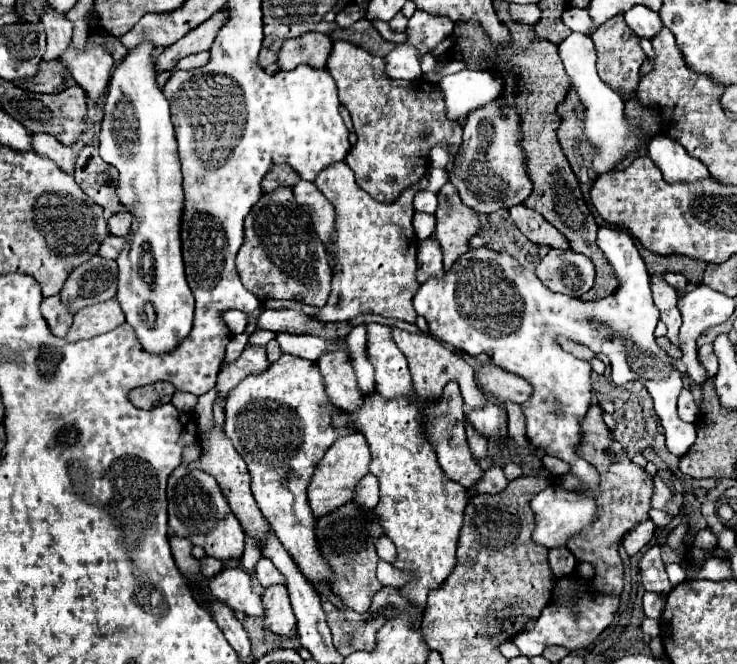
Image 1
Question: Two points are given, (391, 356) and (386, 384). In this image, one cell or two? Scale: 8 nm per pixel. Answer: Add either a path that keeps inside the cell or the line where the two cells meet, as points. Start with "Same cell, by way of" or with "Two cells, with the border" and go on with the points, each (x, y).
Same cell, by way of (381, 366)

